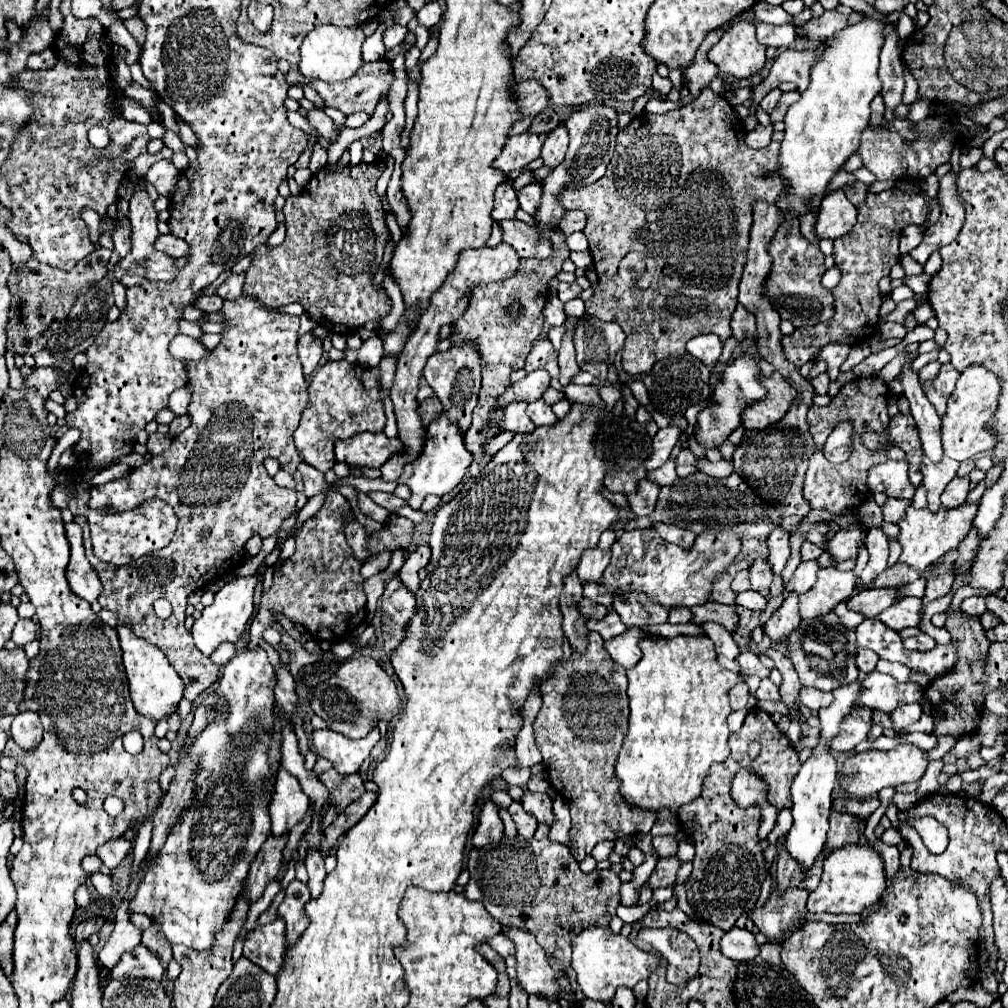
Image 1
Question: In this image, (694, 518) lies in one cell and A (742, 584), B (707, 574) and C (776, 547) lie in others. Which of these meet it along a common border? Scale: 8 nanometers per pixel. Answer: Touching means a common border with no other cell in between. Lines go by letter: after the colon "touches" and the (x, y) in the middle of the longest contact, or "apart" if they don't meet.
A: touches (733, 580)
B: touches (732, 559)
C: touches (767, 541)

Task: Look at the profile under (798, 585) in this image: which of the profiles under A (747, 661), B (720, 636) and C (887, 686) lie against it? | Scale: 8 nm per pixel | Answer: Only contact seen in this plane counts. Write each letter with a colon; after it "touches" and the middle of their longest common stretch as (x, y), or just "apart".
A: apart
B: apart
C: apart

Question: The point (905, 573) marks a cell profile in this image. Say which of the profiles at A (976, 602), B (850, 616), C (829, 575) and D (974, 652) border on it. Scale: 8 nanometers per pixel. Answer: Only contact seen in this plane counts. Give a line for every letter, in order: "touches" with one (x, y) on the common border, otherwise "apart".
A: apart
B: apart
C: apart
D: apart

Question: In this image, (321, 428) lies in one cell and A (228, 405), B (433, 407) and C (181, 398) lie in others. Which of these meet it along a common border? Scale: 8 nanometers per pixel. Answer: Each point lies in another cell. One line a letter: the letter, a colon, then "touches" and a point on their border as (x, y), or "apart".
A: touches (300, 418)
B: apart
C: apart

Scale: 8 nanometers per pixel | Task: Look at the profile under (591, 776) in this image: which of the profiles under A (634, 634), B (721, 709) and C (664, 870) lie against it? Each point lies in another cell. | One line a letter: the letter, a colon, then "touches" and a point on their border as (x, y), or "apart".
A: touches (612, 659)
B: touches (620, 749)
C: apart

